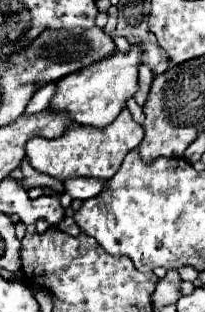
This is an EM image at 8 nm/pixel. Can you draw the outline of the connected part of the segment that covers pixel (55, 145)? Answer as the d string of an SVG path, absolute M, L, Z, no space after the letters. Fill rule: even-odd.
M123 109L117 115L117 119L103 129L83 127L83 125L69 125L67 131L57 139L35 137L35 139L27 141L25 153L27 153L27 159L29 159L29 163L35 171L51 175L59 181L67 181L67 177L111 179L119 171L119 165L123 163L123 157L131 149L137 149L141 141L143 141L143 127L133 121L129 109Z

